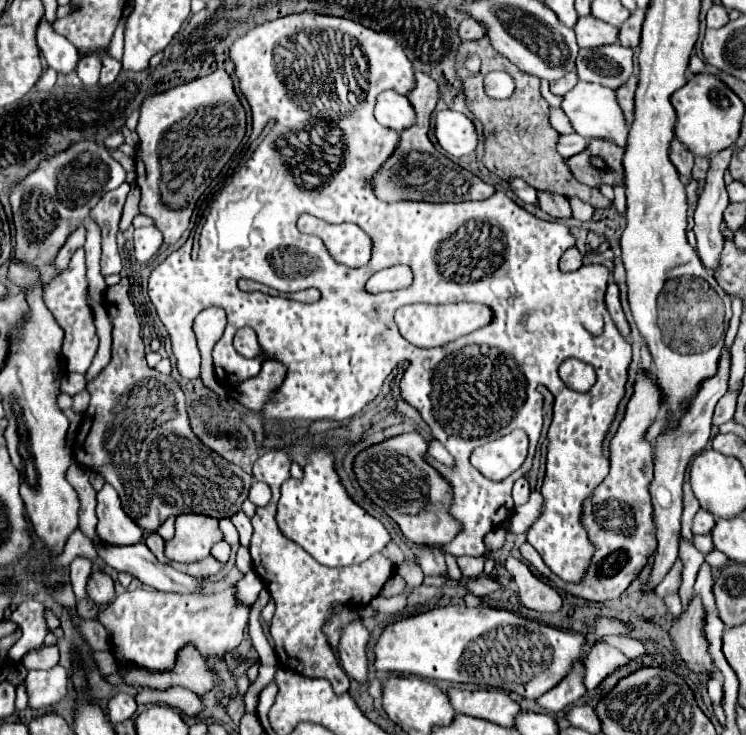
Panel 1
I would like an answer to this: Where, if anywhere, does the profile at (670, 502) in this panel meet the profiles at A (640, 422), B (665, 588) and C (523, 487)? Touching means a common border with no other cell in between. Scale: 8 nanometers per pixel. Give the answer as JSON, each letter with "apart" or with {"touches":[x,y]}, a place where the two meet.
{"A":{"touches":[650,500]},"B":{"touches":[666,573]},"C":"apart"}

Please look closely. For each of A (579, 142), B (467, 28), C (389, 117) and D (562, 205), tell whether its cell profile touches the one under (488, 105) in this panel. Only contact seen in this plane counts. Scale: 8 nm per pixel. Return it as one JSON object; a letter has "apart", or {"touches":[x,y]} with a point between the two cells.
{"A":{"touches":[557,150]},"B":{"touches":[474,39]},"C":"apart","D":{"touches":[554,193]}}

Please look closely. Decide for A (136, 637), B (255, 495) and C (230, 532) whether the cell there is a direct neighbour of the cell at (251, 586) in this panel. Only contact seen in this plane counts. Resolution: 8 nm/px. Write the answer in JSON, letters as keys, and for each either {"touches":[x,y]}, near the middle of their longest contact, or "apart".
{"A":{"touches":[236,593]},"B":"apart","C":"apart"}

